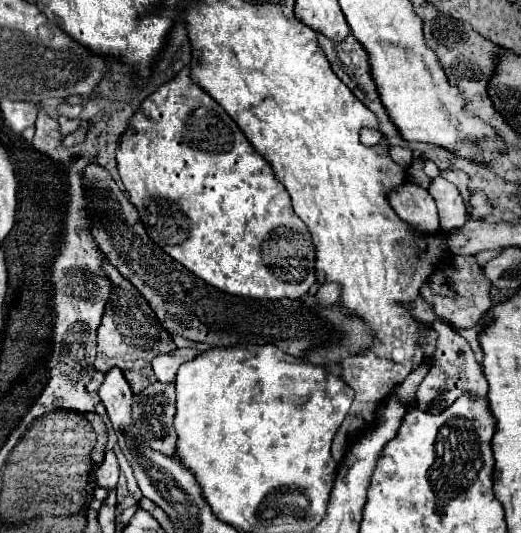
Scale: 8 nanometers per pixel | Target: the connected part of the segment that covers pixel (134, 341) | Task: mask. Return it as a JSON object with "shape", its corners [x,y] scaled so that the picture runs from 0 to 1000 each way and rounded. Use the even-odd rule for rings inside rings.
{"shape":[[[194,475],[198,508],[213,527],[213,557],[202,572],[194,610],[186,617],[186,670],[182,692],[202,700],[209,689],[228,689],[248,715],[255,737],[274,734],[282,722],[298,719],[301,707],[290,692],[290,677],[309,662],[328,662],[336,655],[332,632],[313,617],[274,553],[209,493],[202,475]]]}

